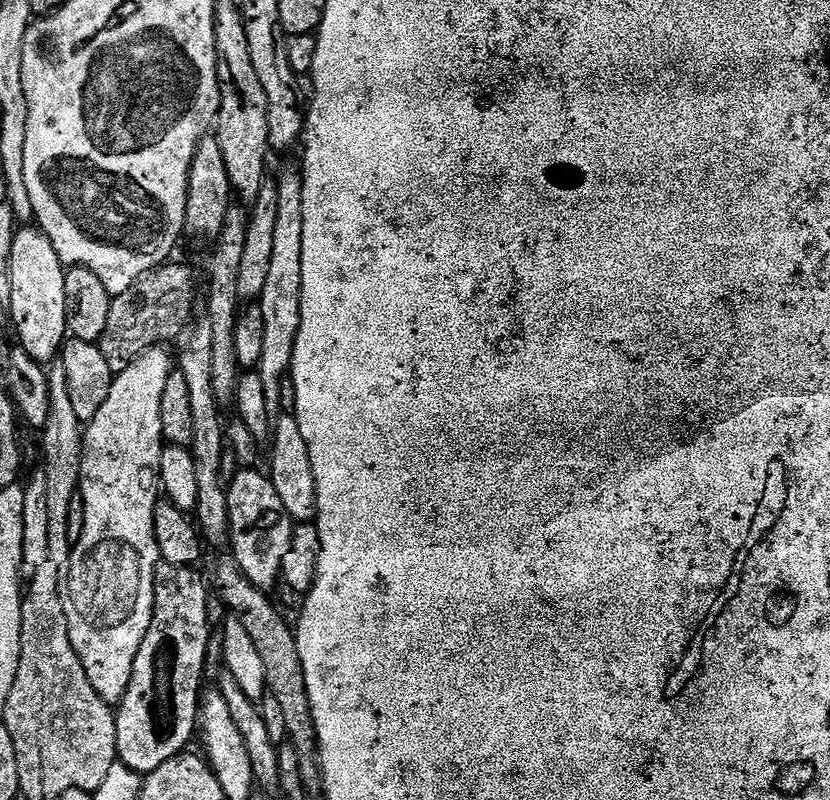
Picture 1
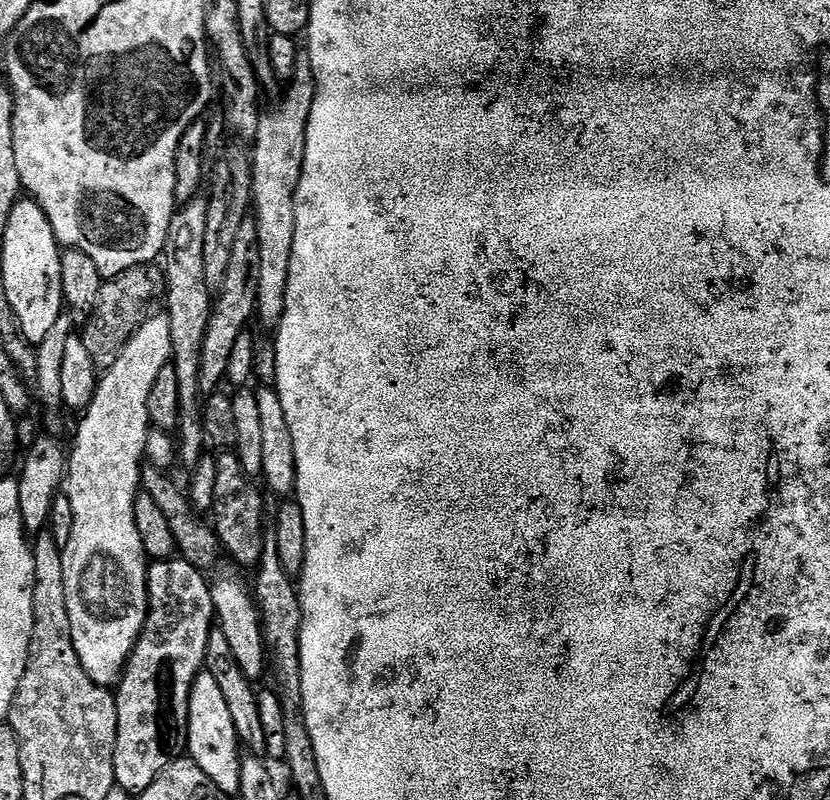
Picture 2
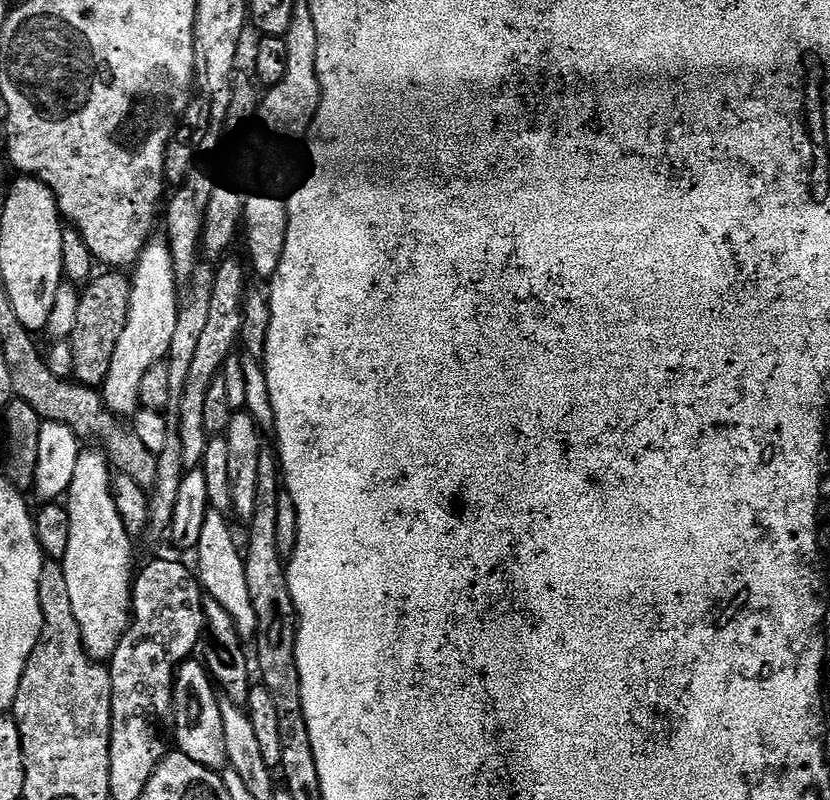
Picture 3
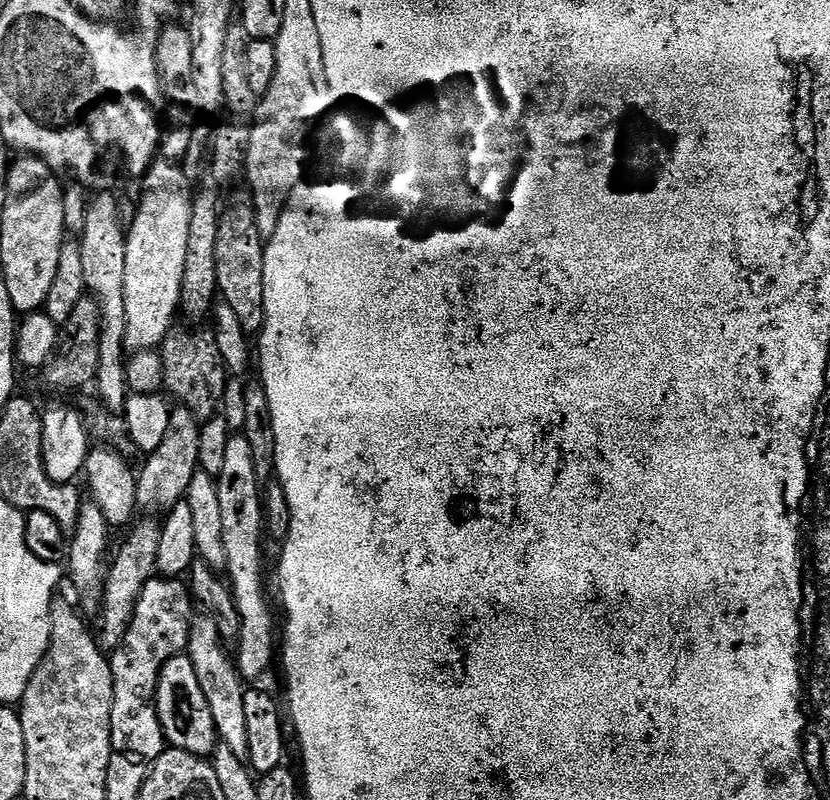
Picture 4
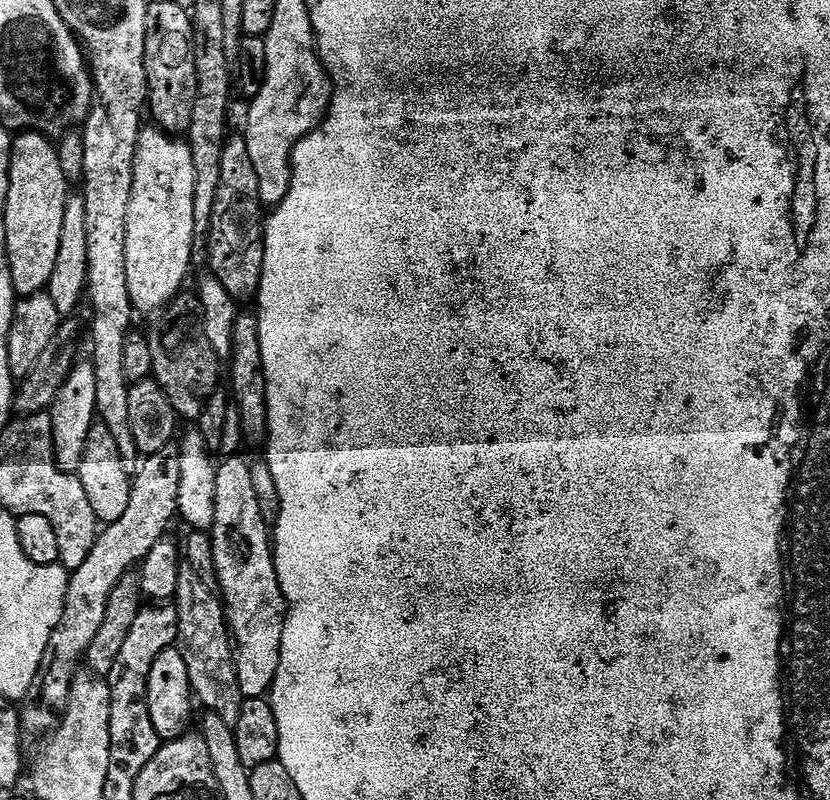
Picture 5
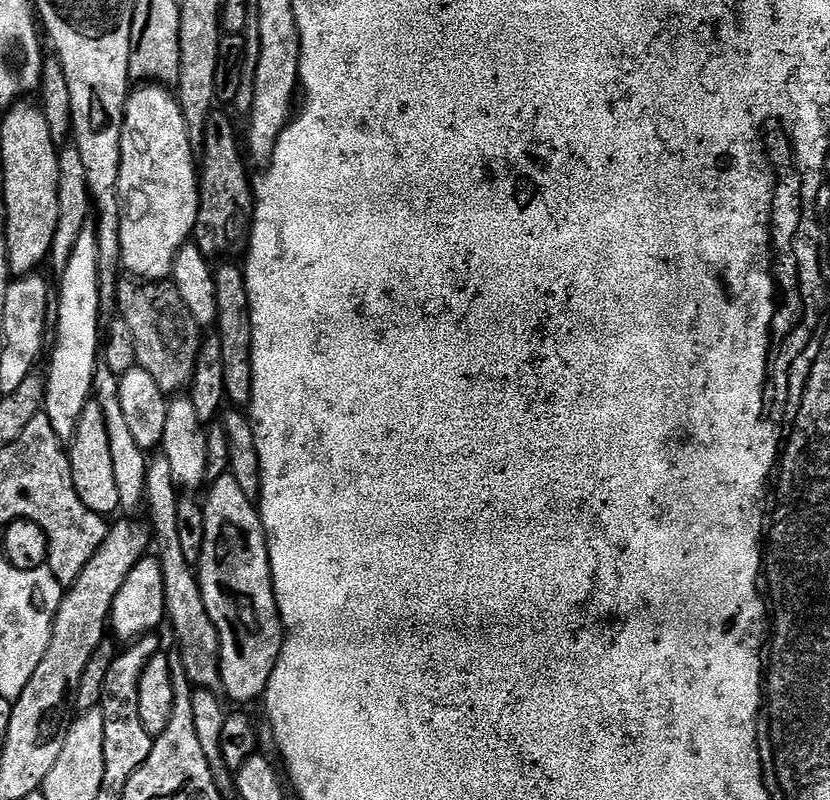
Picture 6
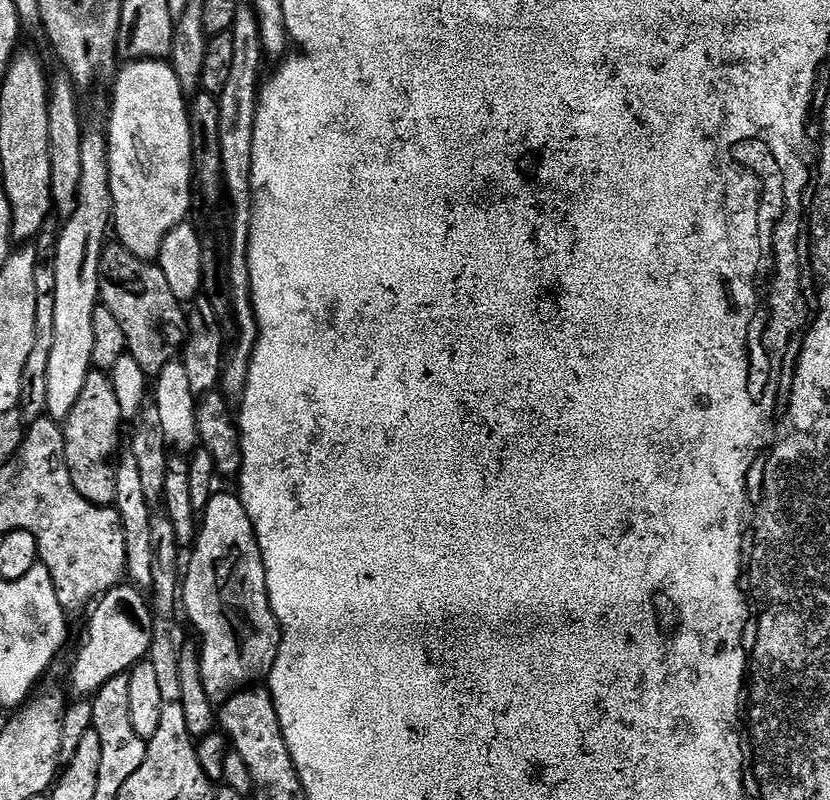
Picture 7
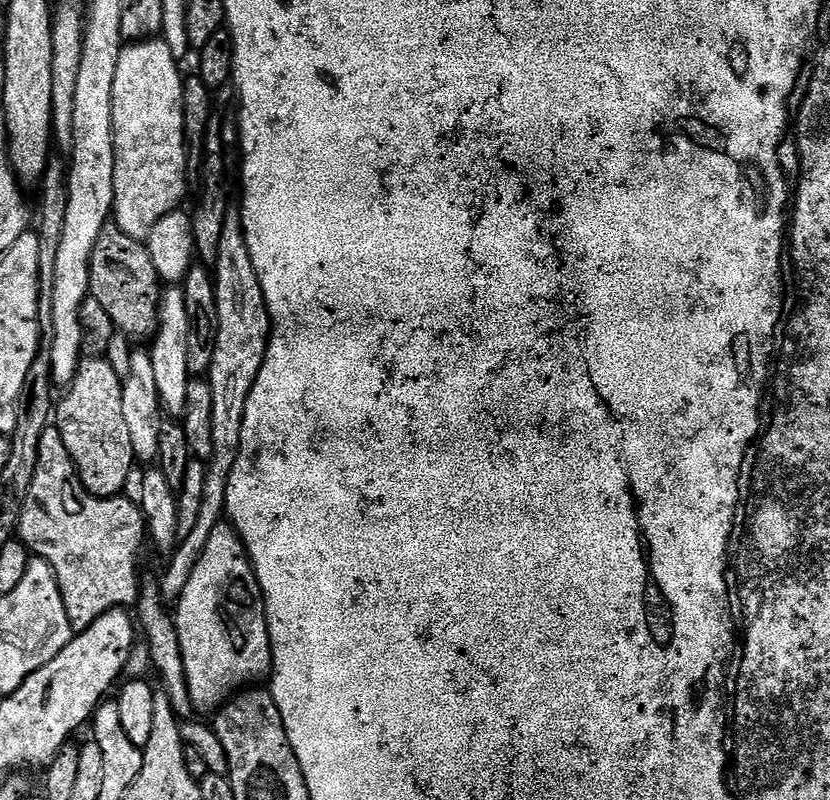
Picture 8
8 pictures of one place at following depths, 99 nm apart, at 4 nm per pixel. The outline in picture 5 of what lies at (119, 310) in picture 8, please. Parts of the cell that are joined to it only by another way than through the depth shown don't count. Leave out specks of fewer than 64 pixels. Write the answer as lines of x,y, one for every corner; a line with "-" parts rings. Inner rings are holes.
181,291
155,317
152,329
146,332
152,359
152,376
162,386
170,406
174,406
181,421
199,421
204,415
204,407
217,395
220,384
221,357
212,349
210,338
204,329
204,307
199,295

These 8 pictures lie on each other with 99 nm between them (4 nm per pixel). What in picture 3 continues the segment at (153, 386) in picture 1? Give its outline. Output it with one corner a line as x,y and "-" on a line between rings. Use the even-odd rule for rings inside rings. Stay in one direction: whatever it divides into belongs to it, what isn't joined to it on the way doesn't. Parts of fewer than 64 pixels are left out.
153,239
144,247
134,271
136,273
130,276
126,330
122,330
122,338
118,338
114,346
110,370
102,385
104,405
121,418
135,417
140,408
138,386
146,370
167,357
180,310
174,266
168,245
163,239
-
84,450
74,469
74,482
70,482
66,493
70,518
70,546
66,546
62,561
66,586
70,589
70,603
74,605
74,618
78,618
84,649
97,662
111,661
132,619
134,540
126,526
122,526
112,493
113,483
114,472
107,456
99,450

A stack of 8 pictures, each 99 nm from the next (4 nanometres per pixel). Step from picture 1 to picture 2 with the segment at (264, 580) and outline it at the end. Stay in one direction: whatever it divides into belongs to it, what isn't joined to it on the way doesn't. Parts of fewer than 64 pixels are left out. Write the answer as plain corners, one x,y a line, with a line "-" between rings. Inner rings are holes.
228,450
216,456
217,477
215,479
214,500
211,515
216,515
214,529
220,537
223,551
228,552
249,570
255,569
264,557
264,500
253,481
244,473
235,451

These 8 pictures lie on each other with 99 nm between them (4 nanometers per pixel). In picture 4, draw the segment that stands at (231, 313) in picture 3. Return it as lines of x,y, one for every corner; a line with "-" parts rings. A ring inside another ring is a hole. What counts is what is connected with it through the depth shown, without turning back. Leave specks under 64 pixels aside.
183,406
172,408
170,427
162,437
158,450
147,453
144,469
139,469
136,477
136,507
148,514
167,513
188,495
188,487
200,466
198,458
198,438
200,437
201,421
190,414

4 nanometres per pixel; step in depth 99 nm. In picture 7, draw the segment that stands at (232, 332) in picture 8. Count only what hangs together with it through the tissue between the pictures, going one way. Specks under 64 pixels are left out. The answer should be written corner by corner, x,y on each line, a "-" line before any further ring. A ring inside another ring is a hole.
242,6
234,18
232,27
234,38
234,67
226,90
219,96
222,110
222,170
224,171
224,190
227,203
232,203
232,228
230,239
230,286
232,287
232,312
236,316
236,328
240,337
236,340
236,349
231,349
224,365
222,392
229,401
241,399
248,385
248,367
252,361
252,349
256,347
258,329
256,312
252,309
252,279
248,269
248,239
252,229
252,175
254,174
254,122
256,107
260,101
262,75
260,67
266,63
262,38
260,37
260,19
251,7

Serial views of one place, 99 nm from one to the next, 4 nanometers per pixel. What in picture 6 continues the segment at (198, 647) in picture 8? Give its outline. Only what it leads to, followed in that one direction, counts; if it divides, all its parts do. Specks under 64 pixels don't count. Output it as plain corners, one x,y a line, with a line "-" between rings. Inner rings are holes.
230,474
211,481
207,485
207,488
208,497
203,497
202,500
204,517
206,518
206,534
199,541
200,568
198,564
198,579
200,581
200,589
202,590
202,600
206,602
206,612
210,614
210,618
218,630
218,642
220,643
220,688
223,695
225,697
228,695
236,703
236,706
246,706
242,704
248,704
251,700
259,701
266,689
268,689
270,674
274,674
274,666
280,661
280,651
284,645
284,620
280,617
280,607
276,601
276,591
272,585
272,567
270,566
270,558
268,557
268,539
260,521
260,513
257,505
250,498
246,498
242,487
238,486
238,482

